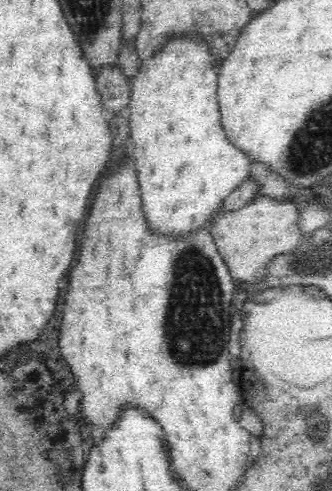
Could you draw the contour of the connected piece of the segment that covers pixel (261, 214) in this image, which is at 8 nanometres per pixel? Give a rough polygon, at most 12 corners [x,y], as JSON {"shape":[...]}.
{"shape":[[257,197],[208,230],[252,287],[302,241],[299,209]]}

